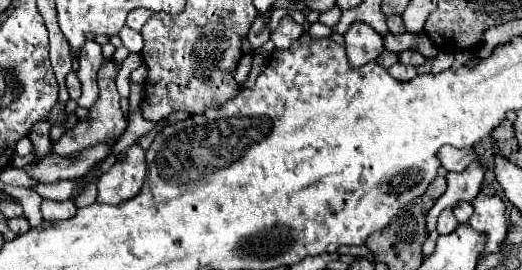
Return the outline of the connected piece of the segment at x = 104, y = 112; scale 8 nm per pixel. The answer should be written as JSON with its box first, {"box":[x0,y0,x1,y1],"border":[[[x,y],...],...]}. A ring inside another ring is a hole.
{"box":[53,61,127,155],"border":[[[105,61],[103,67],[99,69],[97,75],[97,83],[99,83],[99,97],[93,103],[93,107],[89,109],[89,115],[85,119],[81,119],[73,129],[69,129],[55,145],[53,145],[53,153],[57,155],[77,155],[87,147],[93,147],[97,143],[107,143],[113,145],[119,141],[119,137],[123,135],[123,131],[127,129],[127,119],[125,113],[119,107],[119,93],[115,89],[115,75],[117,75],[117,67],[111,61]]]}

